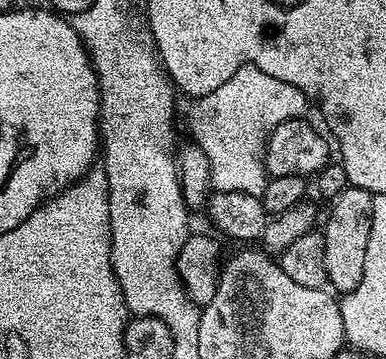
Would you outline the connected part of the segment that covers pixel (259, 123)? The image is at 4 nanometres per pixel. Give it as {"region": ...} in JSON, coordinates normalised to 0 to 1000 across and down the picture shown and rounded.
{"region":[[[624,184],[557,256],[508,276],[490,306],[490,362],[500,370],[508,415],[536,435],[547,457],[544,521],[560,535],[640,535],[674,552],[697,496],[687,482],[687,387],[733,334],[793,326],[790,262],[744,234],[692,212],[681,189]]]}

